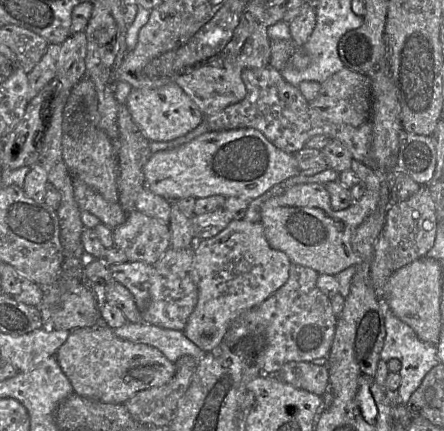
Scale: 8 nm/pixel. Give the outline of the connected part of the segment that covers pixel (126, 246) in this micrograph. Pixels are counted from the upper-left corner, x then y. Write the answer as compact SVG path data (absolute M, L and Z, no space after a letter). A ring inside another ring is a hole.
M137 209L126 215L125 221L112 229L115 246L126 255L127 261L155 265L171 247L168 224Z

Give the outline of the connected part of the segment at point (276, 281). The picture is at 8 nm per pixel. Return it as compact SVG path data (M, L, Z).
M231 220L216 236L196 241L190 277L197 287L198 301L182 332L201 350L210 352L223 342L235 318L287 282L291 263L284 252L269 245L261 221Z

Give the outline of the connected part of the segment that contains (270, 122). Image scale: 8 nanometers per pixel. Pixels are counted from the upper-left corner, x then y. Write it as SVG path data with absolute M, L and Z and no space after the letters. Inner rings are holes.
M271 66L249 68L242 72L246 86L245 98L220 112L204 116L209 131L254 128L262 132L279 149L295 155L316 135L326 135L340 141L353 158L375 168L372 153L372 125L370 121L358 127L331 122L321 117L301 94L298 86L284 80L281 71Z

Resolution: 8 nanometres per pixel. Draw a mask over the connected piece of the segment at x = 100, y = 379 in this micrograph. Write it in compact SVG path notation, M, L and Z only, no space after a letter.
M104 323L72 330L55 357L75 393L106 403L123 404L139 391L168 383L176 371L156 348L120 339Z

